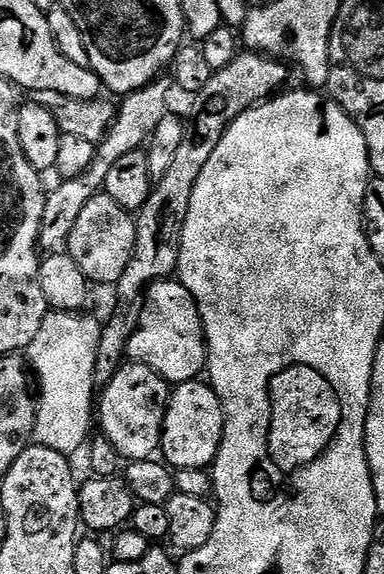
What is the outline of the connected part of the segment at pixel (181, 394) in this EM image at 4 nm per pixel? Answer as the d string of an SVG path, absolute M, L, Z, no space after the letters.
M194 379L174 384L163 422L162 458L175 469L210 468L221 449L223 420L223 406L210 382Z

